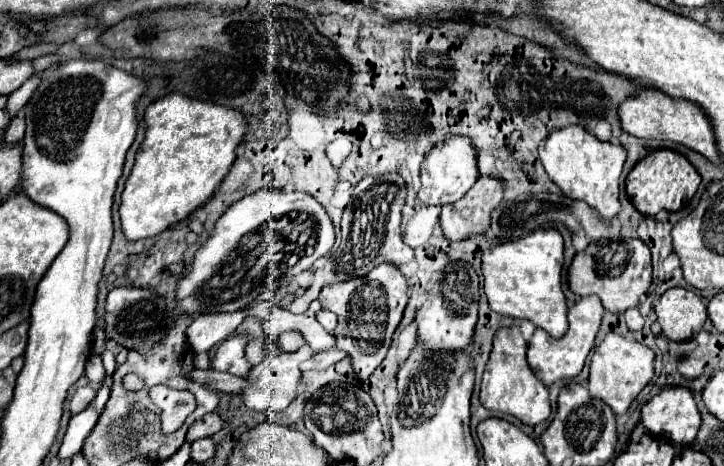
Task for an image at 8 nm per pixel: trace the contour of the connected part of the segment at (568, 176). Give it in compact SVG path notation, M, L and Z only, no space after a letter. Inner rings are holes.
M565 126L557 128L551 132L551 136L547 136L547 140L543 140L539 146L539 158L547 176L565 196L587 202L599 214L599 218L607 222L619 212L619 176L627 158L623 146L599 142L583 126Z

